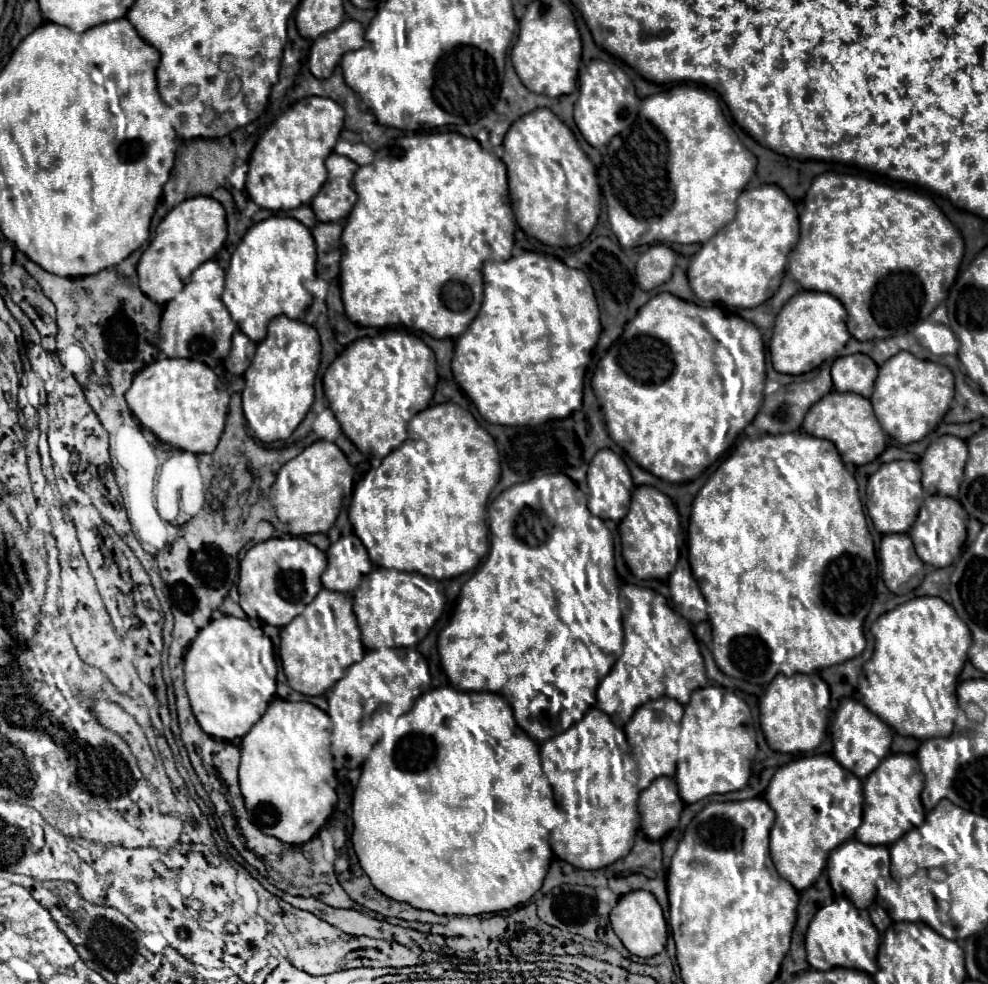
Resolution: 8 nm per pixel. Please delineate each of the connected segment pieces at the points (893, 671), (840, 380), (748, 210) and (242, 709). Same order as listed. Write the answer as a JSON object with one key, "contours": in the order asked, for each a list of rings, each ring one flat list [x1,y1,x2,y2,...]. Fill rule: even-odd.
{"contours":[[[916,597,880,615,870,631,876,639,876,647,860,677,858,693,862,695,862,703,904,737,930,739,950,735,956,719,958,675,966,663,966,651,970,647,970,629,956,615,952,605,940,597]],[[862,353,838,357,832,365,834,389,840,393,858,393,870,397,874,391,874,381,878,377,878,365]],[[776,185,746,189,736,201,736,217,720,229,690,259,690,287,702,301,733,310,758,307,770,299,786,269,788,253,796,247,798,211,786,193]],[[222,615,198,631,184,657,184,685,200,727,216,739,244,737,276,695,278,667,272,641,247,619]]]}

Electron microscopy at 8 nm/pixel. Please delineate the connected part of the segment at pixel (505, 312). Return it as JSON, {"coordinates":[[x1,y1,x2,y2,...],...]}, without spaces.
{"coordinates":[[514,247,508,261,484,263,482,309,456,339,452,373,460,389,490,423,540,425,550,419,564,419,582,407,586,367,600,333,600,311,588,277,556,257]]}

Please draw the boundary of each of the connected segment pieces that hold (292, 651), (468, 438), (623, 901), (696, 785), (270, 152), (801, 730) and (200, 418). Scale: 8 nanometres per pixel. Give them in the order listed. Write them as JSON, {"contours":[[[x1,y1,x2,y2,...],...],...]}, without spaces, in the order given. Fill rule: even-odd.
{"contours":[[[322,589,304,611,280,631,280,661,288,677,288,685,302,695,326,693,350,667,364,657,360,629,352,613,352,595]],[[442,403,442,405,432,405,424,411,420,411,412,421,410,421,410,443,404,443,402,447,398,447,396,451,392,451,388,457,382,459,382,465,376,469,374,479,372,481,359,481,354,487,354,497,350,503,350,523,354,527,354,533,360,537,360,541,364,543,364,547,368,549,370,561,378,567,386,567,386,569,398,569,398,571,408,571,408,573,420,573,432,579,452,579,458,577,462,573,468,573,470,569,474,569,480,559,486,555,488,551,488,527,486,527,486,505,488,505,488,497,490,491,494,489,494,485,500,479,500,461,498,461,498,449,496,443,492,439,492,435,478,425,478,421,472,417,470,411,462,409,456,403]],[[640,889,640,891,630,891,628,895,622,895,618,905,610,913,610,925,612,925,614,933,620,937,620,941,624,943,624,947,636,957,644,957,644,959,654,957,666,945,668,929,666,929,664,913,662,913,662,907,658,905,658,901,654,899,654,895,648,891]],[[710,685,696,689,684,707,678,749,676,783,684,803,696,803,714,793,744,789,758,749,750,707,724,687]],[[304,97,290,105,258,139,252,155,250,169,246,175,246,193,262,209,268,211,290,211,300,205,310,205,312,197,320,191,326,181,326,157,334,151,344,123,344,109,326,97]],[[776,675,768,685,766,695,760,703,760,727,766,735,768,745,780,753,806,753,820,745,826,733,830,691,828,685,816,675]],[[158,359,134,377,126,401,140,425,158,439,182,451,212,453,224,431,230,395,208,365,196,359]]]}

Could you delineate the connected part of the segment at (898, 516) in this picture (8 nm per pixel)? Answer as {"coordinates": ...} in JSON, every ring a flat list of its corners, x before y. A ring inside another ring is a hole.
{"coordinates":[[890,461,884,463,874,475,870,475,866,489,866,509,872,517,874,527,880,533,906,533,912,527,920,505,922,505,922,485,918,463]]}

